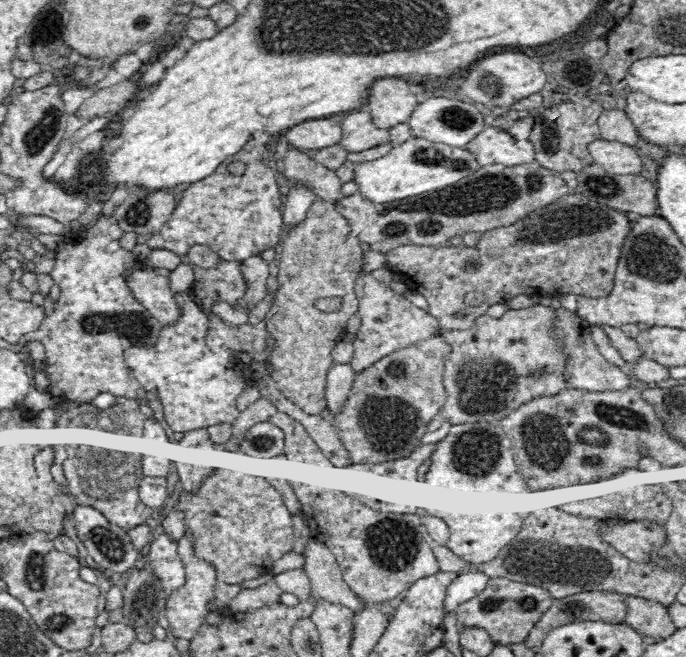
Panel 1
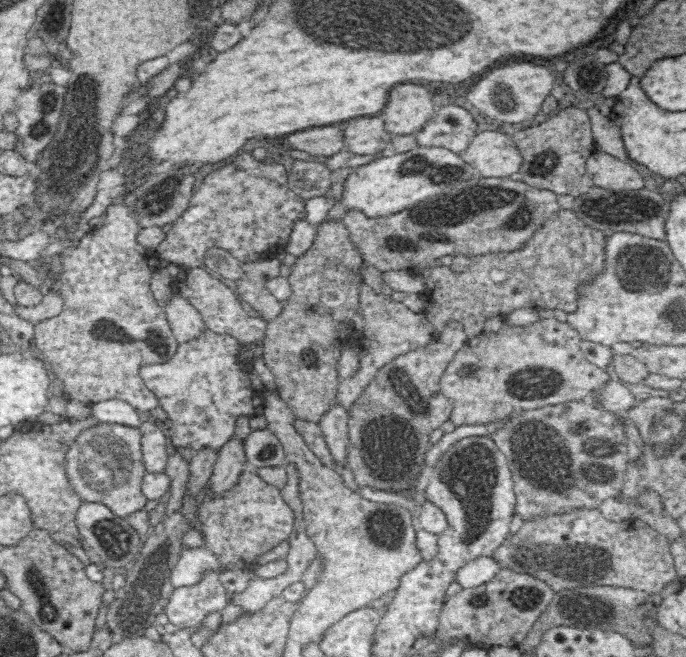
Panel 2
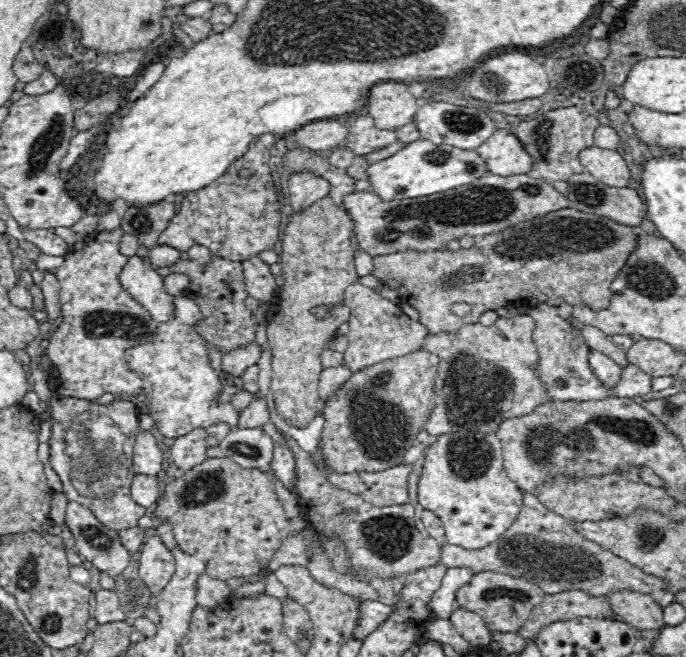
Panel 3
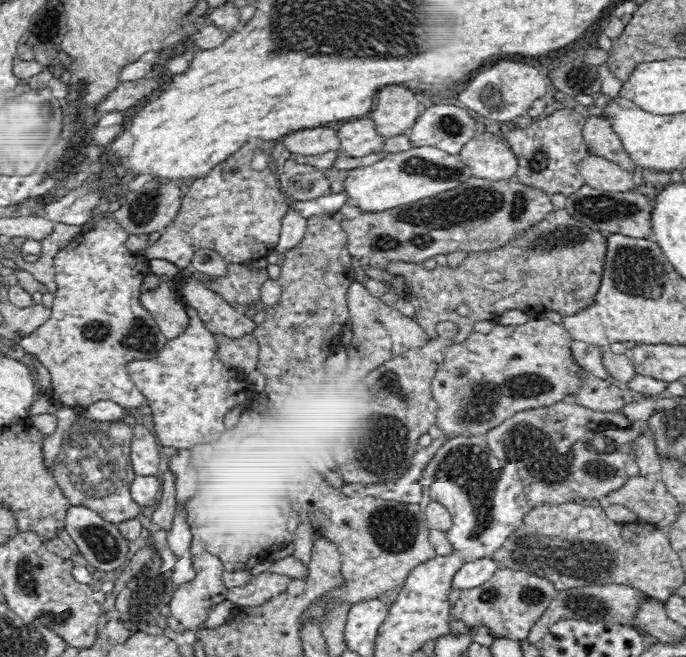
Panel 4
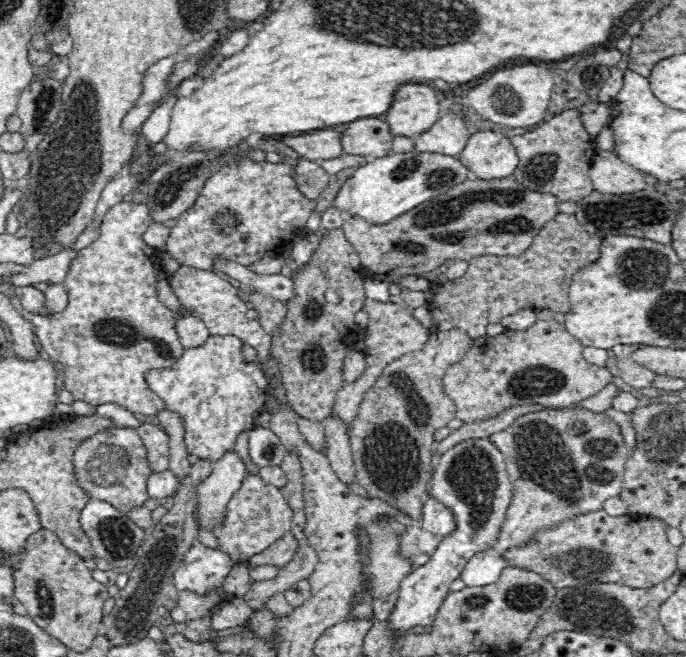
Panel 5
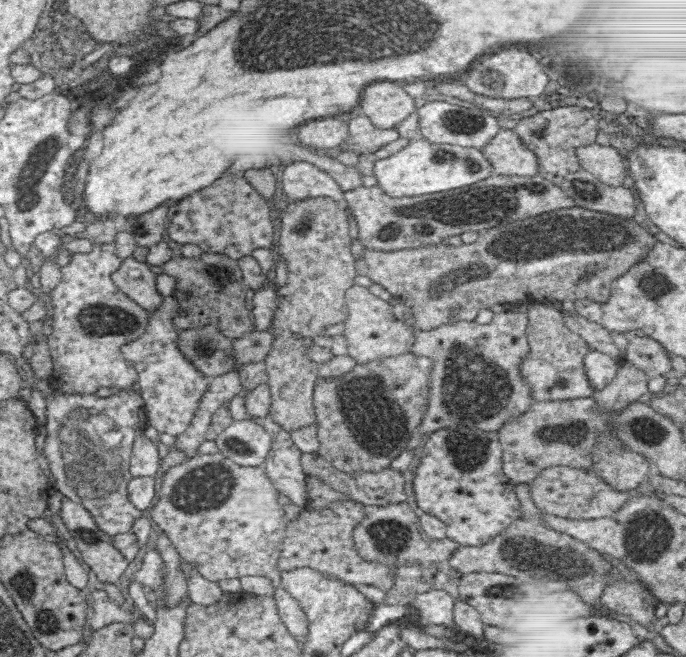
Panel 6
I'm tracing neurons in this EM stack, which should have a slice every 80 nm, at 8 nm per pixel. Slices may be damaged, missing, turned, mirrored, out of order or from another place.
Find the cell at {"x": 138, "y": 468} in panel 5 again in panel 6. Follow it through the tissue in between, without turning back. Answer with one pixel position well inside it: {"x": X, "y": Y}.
{"x": 89, "y": 443}

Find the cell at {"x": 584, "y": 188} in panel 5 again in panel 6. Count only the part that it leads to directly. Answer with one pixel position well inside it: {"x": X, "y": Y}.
{"x": 554, "y": 137}

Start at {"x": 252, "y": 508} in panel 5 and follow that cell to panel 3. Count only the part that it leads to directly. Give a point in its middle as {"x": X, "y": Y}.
{"x": 230, "y": 516}

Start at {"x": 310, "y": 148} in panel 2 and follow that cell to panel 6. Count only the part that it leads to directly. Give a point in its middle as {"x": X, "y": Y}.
{"x": 325, "y": 133}

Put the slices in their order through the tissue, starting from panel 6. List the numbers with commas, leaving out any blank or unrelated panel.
6, 3, 1, 4, 2, 5

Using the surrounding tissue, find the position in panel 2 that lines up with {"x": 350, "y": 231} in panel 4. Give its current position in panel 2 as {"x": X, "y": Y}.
{"x": 357, "y": 228}

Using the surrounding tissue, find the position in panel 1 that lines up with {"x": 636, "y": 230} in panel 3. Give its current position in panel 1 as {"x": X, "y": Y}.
{"x": 642, "y": 215}

